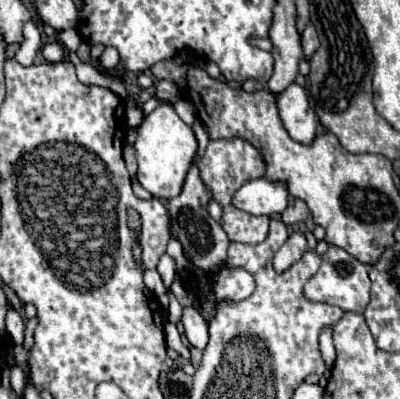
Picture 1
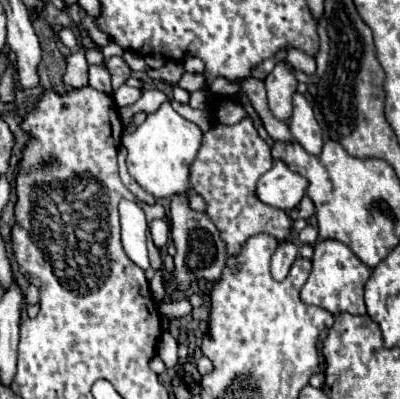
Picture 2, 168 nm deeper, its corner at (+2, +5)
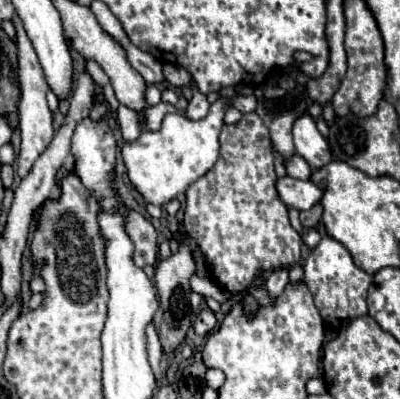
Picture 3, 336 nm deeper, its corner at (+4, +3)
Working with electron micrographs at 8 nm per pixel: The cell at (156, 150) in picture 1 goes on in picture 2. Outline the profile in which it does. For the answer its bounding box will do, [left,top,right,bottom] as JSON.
[123,102,201,198]

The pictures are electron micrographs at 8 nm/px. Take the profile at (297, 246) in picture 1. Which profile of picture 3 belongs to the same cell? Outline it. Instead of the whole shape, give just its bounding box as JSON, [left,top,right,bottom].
[265,268,289,298]

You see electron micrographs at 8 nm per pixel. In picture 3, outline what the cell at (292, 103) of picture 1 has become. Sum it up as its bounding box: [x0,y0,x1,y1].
[293,114,331,170]

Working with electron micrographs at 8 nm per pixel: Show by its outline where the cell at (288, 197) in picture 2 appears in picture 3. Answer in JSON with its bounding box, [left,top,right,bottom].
[277,176,323,210]

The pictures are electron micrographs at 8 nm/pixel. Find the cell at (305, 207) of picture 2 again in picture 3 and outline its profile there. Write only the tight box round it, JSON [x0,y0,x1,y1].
[301,204,323,230]

